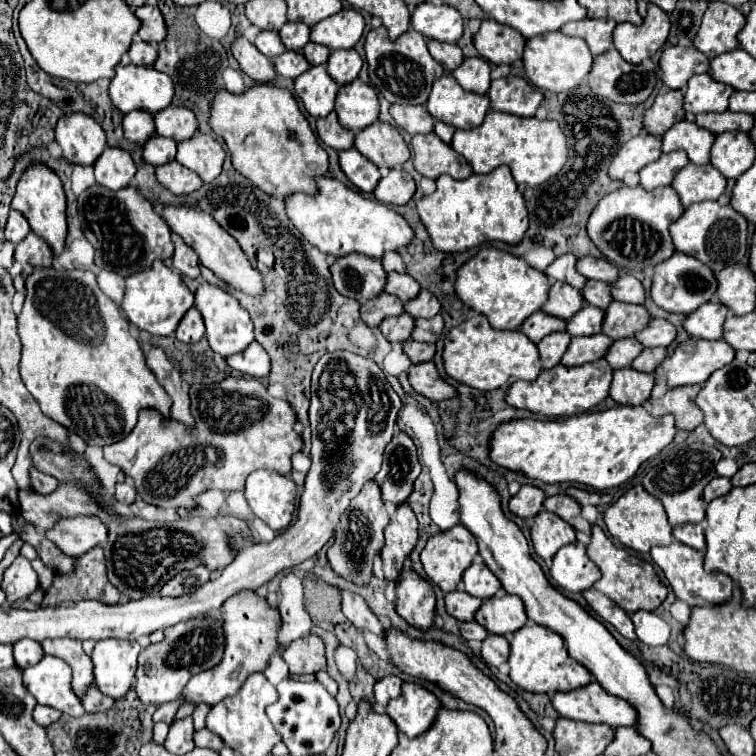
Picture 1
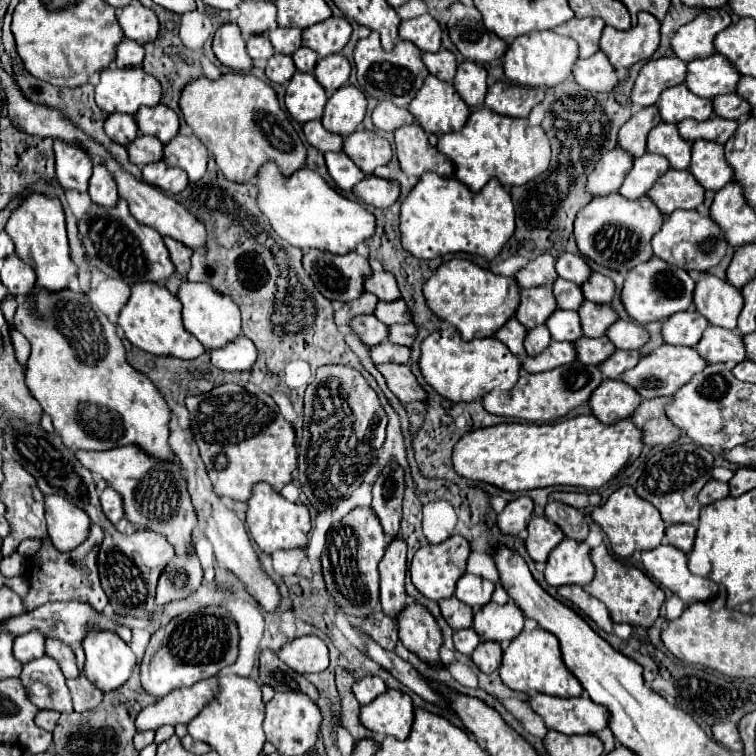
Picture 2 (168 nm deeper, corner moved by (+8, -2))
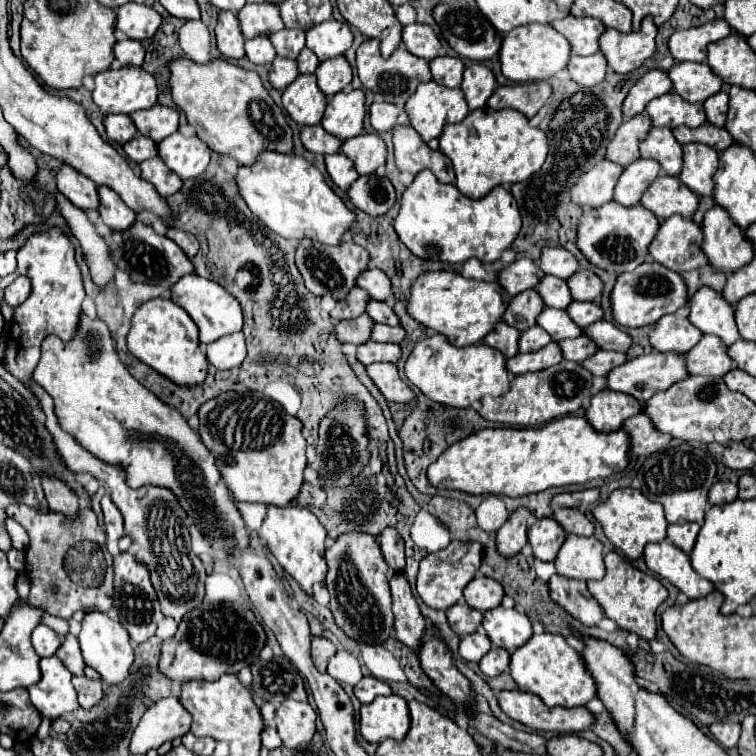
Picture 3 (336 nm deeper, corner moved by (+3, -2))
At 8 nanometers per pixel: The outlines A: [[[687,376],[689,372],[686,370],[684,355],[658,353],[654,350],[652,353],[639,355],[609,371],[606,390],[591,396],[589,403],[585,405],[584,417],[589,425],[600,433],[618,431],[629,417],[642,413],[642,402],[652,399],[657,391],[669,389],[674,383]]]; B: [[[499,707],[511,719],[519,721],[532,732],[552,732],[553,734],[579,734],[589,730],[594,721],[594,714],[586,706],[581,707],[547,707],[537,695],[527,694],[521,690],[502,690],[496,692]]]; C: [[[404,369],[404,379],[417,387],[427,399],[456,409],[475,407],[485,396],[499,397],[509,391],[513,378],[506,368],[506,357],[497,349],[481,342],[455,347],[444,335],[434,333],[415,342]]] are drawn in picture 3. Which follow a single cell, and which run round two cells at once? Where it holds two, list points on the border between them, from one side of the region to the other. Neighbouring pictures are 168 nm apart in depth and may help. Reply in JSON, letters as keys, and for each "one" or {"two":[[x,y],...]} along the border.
{"A":{"two":[[606,390],[624,392],[641,402]]},"B":"one","C":"one"}

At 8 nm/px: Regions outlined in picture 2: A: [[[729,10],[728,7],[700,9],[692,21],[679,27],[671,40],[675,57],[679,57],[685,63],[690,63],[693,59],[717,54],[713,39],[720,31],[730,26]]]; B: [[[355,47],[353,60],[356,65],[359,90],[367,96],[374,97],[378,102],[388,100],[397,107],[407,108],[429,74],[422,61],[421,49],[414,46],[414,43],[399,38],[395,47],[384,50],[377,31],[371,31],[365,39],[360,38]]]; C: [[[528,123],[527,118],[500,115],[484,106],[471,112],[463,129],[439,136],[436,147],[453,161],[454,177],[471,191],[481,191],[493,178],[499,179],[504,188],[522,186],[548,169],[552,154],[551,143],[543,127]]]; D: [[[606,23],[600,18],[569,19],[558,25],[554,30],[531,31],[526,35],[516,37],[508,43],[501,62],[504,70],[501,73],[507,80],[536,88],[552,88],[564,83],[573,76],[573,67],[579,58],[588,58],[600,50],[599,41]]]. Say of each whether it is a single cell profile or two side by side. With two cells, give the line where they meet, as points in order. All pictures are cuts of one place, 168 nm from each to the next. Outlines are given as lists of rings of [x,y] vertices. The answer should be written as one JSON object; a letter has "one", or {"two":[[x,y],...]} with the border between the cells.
{"A":"one","B":"one","C":"one","D":{"two":[[552,30],[568,36],[577,45],[579,57]]}}

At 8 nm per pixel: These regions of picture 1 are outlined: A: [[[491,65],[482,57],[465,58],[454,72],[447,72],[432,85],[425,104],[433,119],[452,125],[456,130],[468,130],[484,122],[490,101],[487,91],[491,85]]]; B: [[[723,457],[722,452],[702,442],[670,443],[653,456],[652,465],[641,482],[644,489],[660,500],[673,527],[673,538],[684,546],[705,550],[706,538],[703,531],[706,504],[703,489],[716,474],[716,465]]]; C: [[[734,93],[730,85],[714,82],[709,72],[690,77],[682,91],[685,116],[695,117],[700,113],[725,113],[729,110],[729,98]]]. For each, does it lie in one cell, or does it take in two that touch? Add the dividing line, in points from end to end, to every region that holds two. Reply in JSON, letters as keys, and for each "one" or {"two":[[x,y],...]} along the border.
{"A":{"two":[[451,72],[451,75],[465,90],[486,95]]},"B":{"two":[[701,523],[688,522],[673,528]]},"C":"one"}

